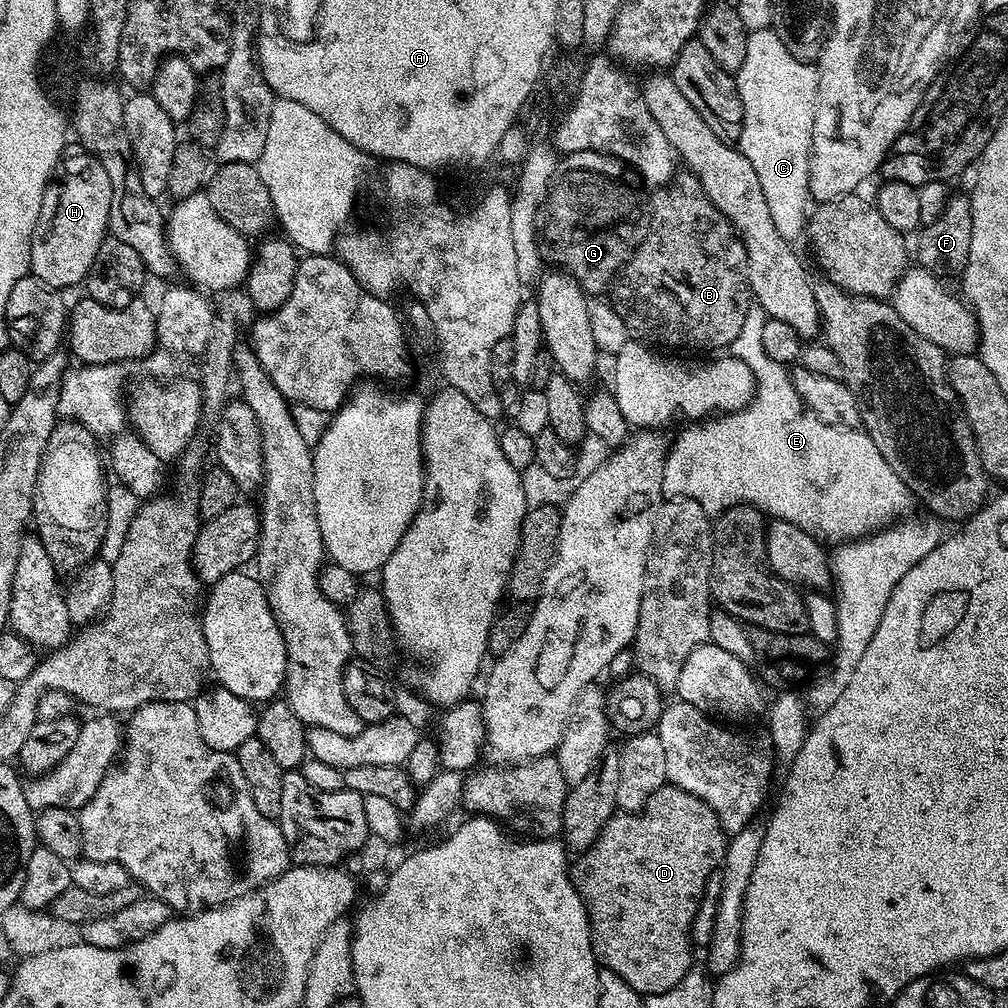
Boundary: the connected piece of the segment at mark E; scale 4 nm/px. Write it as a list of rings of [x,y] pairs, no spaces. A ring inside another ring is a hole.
[[[755,302],[749,303],[746,322],[742,322],[742,331],[738,333],[738,338],[734,338],[734,342],[730,346],[731,355],[736,356],[737,359],[744,362],[754,374],[754,378],[756,379],[756,393],[752,395],[752,400],[745,408],[741,408],[739,412],[730,412],[721,415],[719,418],[708,418],[703,423],[698,422],[693,426],[684,426],[688,428],[682,429],[680,437],[677,440],[673,439],[671,441],[668,449],[668,457],[664,460],[662,490],[665,497],[681,496],[682,498],[698,502],[698,506],[702,506],[702,510],[709,518],[721,516],[727,508],[735,508],[737,504],[750,504],[754,508],[759,508],[761,512],[767,514],[769,517],[777,520],[785,520],[786,522],[794,522],[794,526],[806,530],[821,542],[829,542],[828,540],[851,542],[865,536],[873,535],[889,527],[893,522],[899,521],[907,513],[904,511],[911,504],[914,504],[912,493],[908,491],[908,487],[902,482],[902,478],[898,478],[898,474],[892,469],[890,462],[886,462],[886,458],[882,458],[882,454],[878,454],[878,446],[874,446],[874,442],[868,437],[867,432],[860,428],[835,428],[826,422],[822,422],[813,412],[805,409],[798,390],[794,390],[789,369],[785,365],[769,359],[768,355],[764,352],[764,347],[760,345],[762,342],[762,330],[769,318],[762,310],[760,304]]]

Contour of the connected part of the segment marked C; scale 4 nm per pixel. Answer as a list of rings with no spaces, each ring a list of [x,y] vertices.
[[[764,29],[762,31],[749,32],[746,42],[745,61],[739,67],[736,77],[736,85],[739,90],[739,98],[742,100],[743,106],[743,126],[740,131],[740,137],[736,141],[736,146],[744,157],[748,158],[754,172],[758,175],[758,182],[762,187],[762,194],[765,195],[766,206],[770,209],[770,218],[773,219],[774,226],[778,229],[778,234],[782,238],[786,238],[790,242],[796,241],[795,239],[803,235],[807,227],[808,210],[805,210],[807,204],[810,204],[809,186],[809,158],[812,155],[812,138],[813,138],[813,118],[816,113],[816,100],[817,100],[817,67],[810,62],[802,61],[794,58],[786,46],[783,45],[782,40],[778,38],[775,31],[772,29]]]

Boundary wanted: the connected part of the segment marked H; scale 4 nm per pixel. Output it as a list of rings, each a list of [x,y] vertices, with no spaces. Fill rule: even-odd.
[[[77,151],[77,156],[65,155],[63,167],[68,167],[68,173],[55,182],[49,183],[42,198],[42,210],[32,235],[30,246],[30,272],[38,277],[49,288],[65,290],[75,284],[83,285],[90,274],[90,266],[94,266],[94,258],[98,254],[98,246],[102,246],[104,237],[109,235],[108,219],[110,218],[110,174],[87,152]]]

